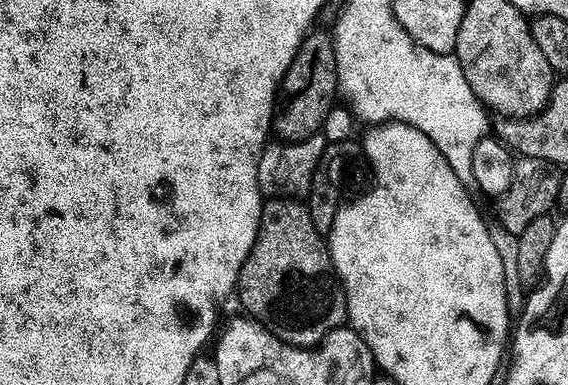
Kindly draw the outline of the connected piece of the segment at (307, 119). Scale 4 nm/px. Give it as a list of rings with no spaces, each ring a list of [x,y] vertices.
[[[310,30],[305,40],[299,45],[287,73],[281,78],[281,85],[275,100],[276,110],[273,113],[271,131],[278,140],[286,143],[298,143],[307,137],[318,134],[324,125],[324,119],[330,110],[335,107],[335,101],[339,92],[337,89],[337,66],[335,65],[335,49],[333,48],[333,37],[328,30]]]

